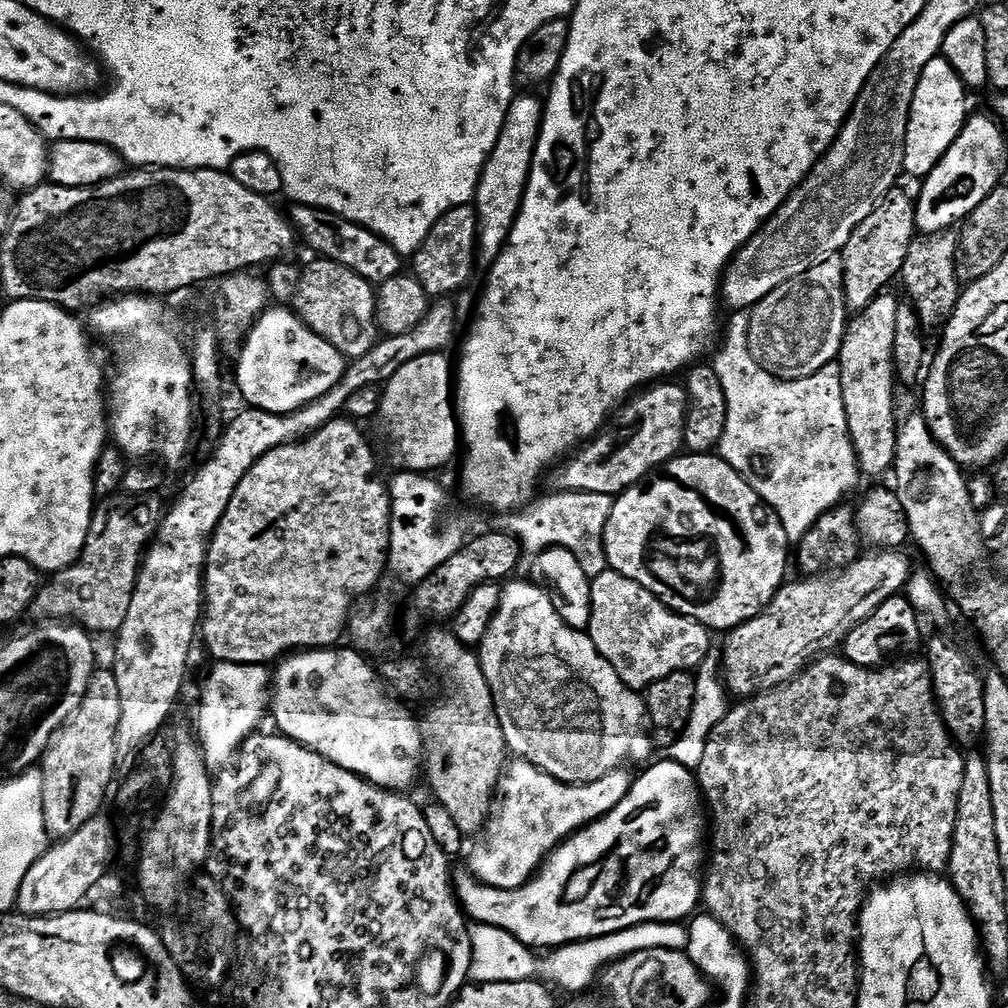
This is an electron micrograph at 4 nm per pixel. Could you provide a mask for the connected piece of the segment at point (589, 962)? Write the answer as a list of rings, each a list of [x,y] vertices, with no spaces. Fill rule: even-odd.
[[[642,924],[626,931],[616,932],[614,935],[565,945],[547,955],[549,957],[543,960],[542,970],[554,983],[572,992],[570,994],[582,994],[586,988],[584,982],[591,977],[593,979],[603,967],[615,960],[621,960],[631,953],[641,952],[644,949],[673,949],[675,946],[683,945],[686,940],[685,931],[674,929]]]

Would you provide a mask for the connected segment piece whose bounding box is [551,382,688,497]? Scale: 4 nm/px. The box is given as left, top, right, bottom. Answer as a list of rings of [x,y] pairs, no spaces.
[[[660,382],[633,395],[603,431],[551,473],[552,488],[557,493],[589,492],[617,497],[664,468],[677,455],[680,444],[685,443],[684,422],[688,414],[685,389],[672,383],[676,382]]]

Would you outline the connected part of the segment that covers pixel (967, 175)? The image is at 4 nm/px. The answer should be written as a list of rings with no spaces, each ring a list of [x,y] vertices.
[[[971,115],[961,134],[931,171],[934,178],[927,175],[923,179],[918,200],[915,200],[913,207],[913,227],[919,233],[922,231],[923,235],[936,236],[952,225],[955,227],[1001,185],[1000,164],[1004,160],[1006,144],[998,128],[999,123],[992,120]]]

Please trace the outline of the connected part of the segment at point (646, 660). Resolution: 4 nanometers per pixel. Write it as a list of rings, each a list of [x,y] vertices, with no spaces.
[[[604,570],[600,576],[591,581],[590,585],[592,585],[592,602],[590,601],[590,607],[587,609],[586,634],[592,639],[598,654],[615,670],[623,684],[632,690],[632,680],[640,680],[640,690],[645,690],[652,683],[674,674],[674,664],[666,660],[668,648],[662,648],[664,652],[656,658],[656,652],[650,650],[652,646],[646,646],[646,642],[644,644],[624,642],[624,638],[618,636],[618,632],[626,628],[624,612],[628,602],[642,595],[644,587],[637,584],[635,580],[628,580],[611,570]]]

